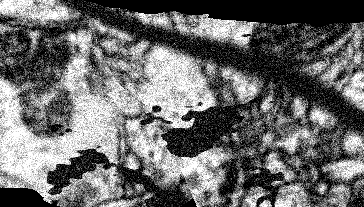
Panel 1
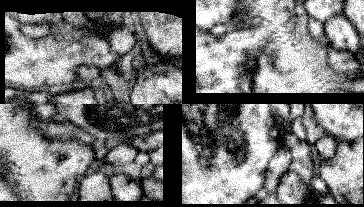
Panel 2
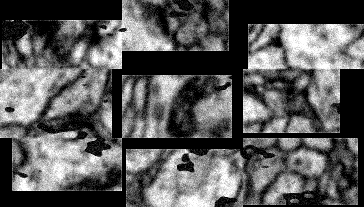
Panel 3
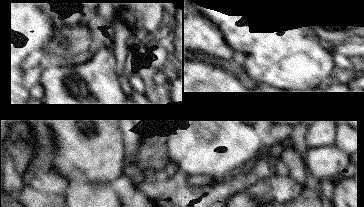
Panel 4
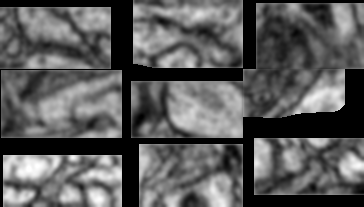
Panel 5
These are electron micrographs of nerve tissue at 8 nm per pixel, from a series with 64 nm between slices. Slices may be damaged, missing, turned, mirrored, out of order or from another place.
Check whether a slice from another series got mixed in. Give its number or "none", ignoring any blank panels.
none

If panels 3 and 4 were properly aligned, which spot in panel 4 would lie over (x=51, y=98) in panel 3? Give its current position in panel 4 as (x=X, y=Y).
(x=220, y=25)

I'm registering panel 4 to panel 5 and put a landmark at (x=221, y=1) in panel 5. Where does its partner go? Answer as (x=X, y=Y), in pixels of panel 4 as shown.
(x=194, y=188)

